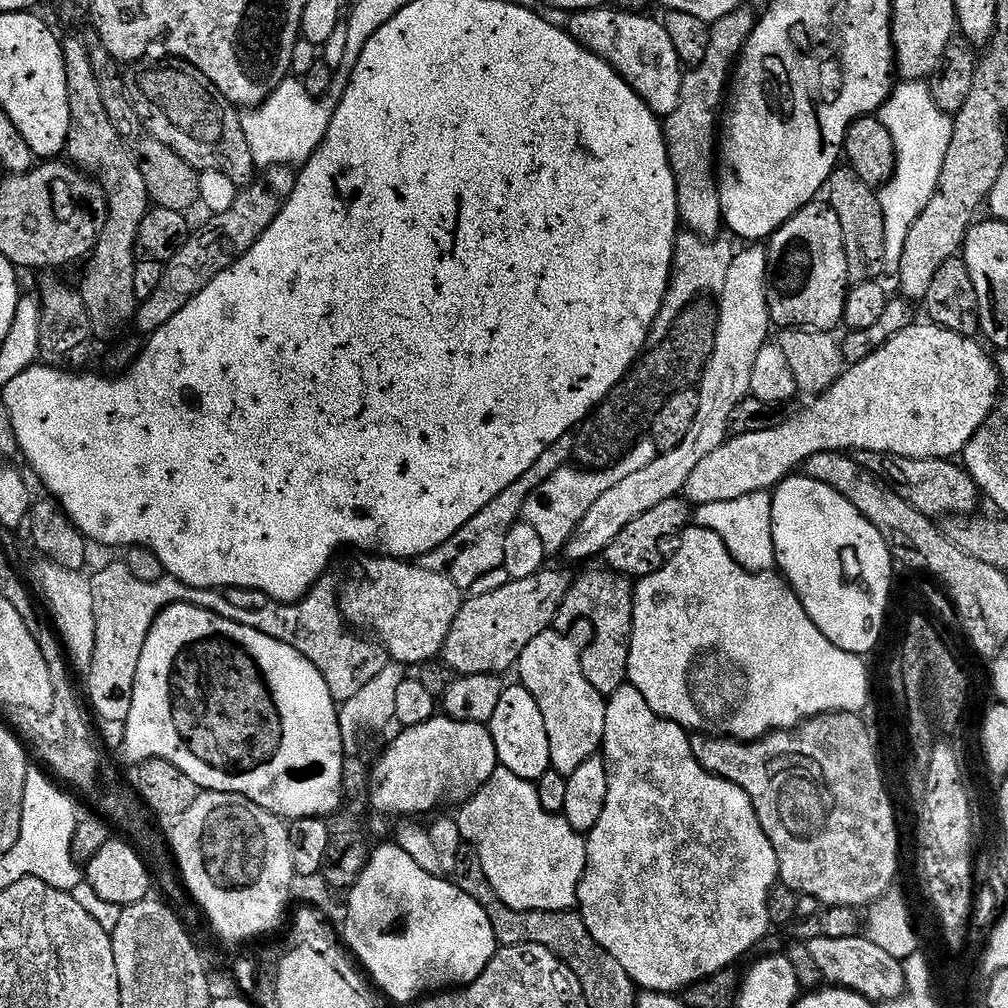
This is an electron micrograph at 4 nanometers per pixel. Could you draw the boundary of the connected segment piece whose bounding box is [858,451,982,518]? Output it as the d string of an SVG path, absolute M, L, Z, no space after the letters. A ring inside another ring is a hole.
M868 451L859 453L858 462L868 472L891 484L902 499L929 518L972 516L977 511L976 503L982 500L970 473L952 460L911 460L888 456L884 452Z

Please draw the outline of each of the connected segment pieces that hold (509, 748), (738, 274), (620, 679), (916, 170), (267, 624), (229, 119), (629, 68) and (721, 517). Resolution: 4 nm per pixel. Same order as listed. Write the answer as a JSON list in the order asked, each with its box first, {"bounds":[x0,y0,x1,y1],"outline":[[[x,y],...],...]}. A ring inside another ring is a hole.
[{"bounds":[490,686,552,782],"outline":[[[522,686],[515,687],[505,687],[502,698],[498,698],[494,718],[490,721],[494,750],[499,767],[510,770],[510,774],[523,780],[538,782],[552,767],[546,724],[542,722],[538,702],[534,702],[534,698]]]},{"bounds":[563,246,773,560],"outline":[[[748,246],[745,252],[737,251],[730,262],[730,270],[726,274],[726,286],[718,293],[718,315],[716,318],[716,341],[714,350],[707,367],[707,380],[704,382],[702,402],[698,402],[698,414],[694,418],[694,426],[690,426],[690,434],[682,438],[682,442],[674,450],[660,452],[643,470],[628,475],[623,482],[618,482],[618,486],[613,486],[611,490],[606,490],[590,510],[586,510],[586,518],[578,522],[570,542],[564,547],[563,555],[569,556],[572,560],[588,560],[591,556],[603,557],[604,551],[612,545],[614,538],[634,522],[634,518],[642,518],[646,510],[654,510],[658,502],[677,499],[683,493],[686,482],[690,474],[698,467],[698,462],[702,458],[714,454],[718,446],[722,446],[724,441],[729,439],[732,415],[738,406],[738,402],[749,399],[752,391],[750,374],[754,374],[754,358],[758,358],[758,350],[762,350],[764,345],[769,343],[768,328],[773,327],[772,319],[768,313],[768,299],[766,290],[768,289],[768,253],[763,247]]]},{"bounds":[554,568,634,698],"outline":[[[600,568],[593,572],[584,572],[577,580],[573,579],[569,583],[566,598],[556,611],[554,628],[561,634],[568,634],[575,624],[580,624],[583,620],[592,627],[592,637],[589,638],[588,645],[583,645],[580,654],[580,665],[582,674],[586,674],[586,682],[590,682],[594,690],[607,698],[613,696],[628,679],[634,588],[617,572]]]},{"bounds":[878,82,953,278],"outline":[[[900,82],[880,107],[878,119],[886,126],[890,138],[894,138],[896,147],[896,175],[878,192],[884,219],[884,272],[896,278],[900,274],[906,234],[910,234],[918,214],[926,210],[926,202],[930,202],[938,186],[938,174],[942,174],[942,162],[952,137],[953,117],[938,110],[927,83]]]},{"bounds":[240,558,462,702],"outline":[[[364,558],[368,560],[354,560],[347,568],[342,570],[330,570],[326,572],[323,576],[316,581],[316,584],[312,587],[308,595],[304,597],[303,600],[298,600],[295,602],[272,602],[268,608],[264,610],[242,610],[240,615],[240,624],[245,624],[251,628],[256,628],[257,631],[262,634],[266,634],[270,638],[282,642],[283,644],[288,644],[289,647],[293,648],[302,655],[320,672],[322,678],[326,682],[326,686],[330,690],[333,700],[337,702],[343,702],[354,697],[354,688],[350,688],[350,678],[344,678],[344,644],[338,644],[338,638],[322,638],[322,634],[326,632],[326,636],[330,636],[328,632],[336,632],[338,630],[338,624],[350,625],[353,629],[361,630],[360,628],[373,628],[376,631],[375,639],[379,641],[385,652],[388,653],[389,657],[397,664],[404,664],[407,666],[419,666],[422,664],[427,664],[429,662],[435,661],[437,657],[441,655],[442,649],[444,647],[444,642],[448,637],[450,632],[450,626],[454,622],[454,618],[458,614],[462,603],[462,592],[461,589],[457,588],[447,576],[438,573],[431,572],[425,568],[421,568],[412,562],[405,562],[402,560],[393,560],[391,558]]]},{"bounds":[126,62,258,189],"outline":[[[168,62],[157,68],[144,68],[126,80],[128,101],[138,114],[143,131],[162,146],[174,150],[197,172],[218,170],[226,174],[237,189],[247,188],[258,175],[254,154],[246,143],[242,116],[235,104],[216,89],[214,82],[193,64]]]},{"bounds":[566,6,684,118],"outline":[[[601,6],[573,12],[569,20],[572,21],[566,24],[568,35],[605,60],[640,95],[657,118],[666,118],[678,110],[684,72],[670,36],[659,19],[651,20],[648,14],[639,12],[622,12],[615,6]]]},{"bounds":[694,492,777,572],"outline":[[[768,492],[748,494],[734,502],[701,504],[695,509],[694,524],[697,528],[714,530],[733,560],[737,560],[746,571],[772,572],[777,567],[772,534],[772,498]]]}]

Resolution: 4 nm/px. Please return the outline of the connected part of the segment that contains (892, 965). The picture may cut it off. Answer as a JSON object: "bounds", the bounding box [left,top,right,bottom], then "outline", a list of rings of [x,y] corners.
{"bounds":[808,934,902,1002],"outline":[[[857,934],[845,940],[814,940],[808,948],[829,985],[848,988],[873,1002],[897,1000],[902,995],[901,961],[890,958],[886,950],[878,950],[878,946],[863,935]]]}

